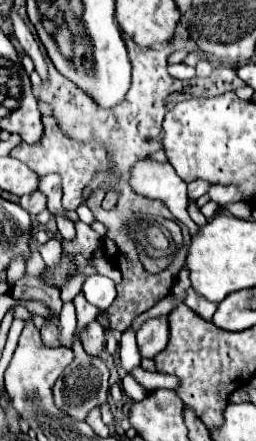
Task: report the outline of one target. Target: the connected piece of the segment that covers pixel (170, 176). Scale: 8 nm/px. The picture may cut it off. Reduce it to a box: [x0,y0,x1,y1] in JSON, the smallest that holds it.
[131,160,199,234]

